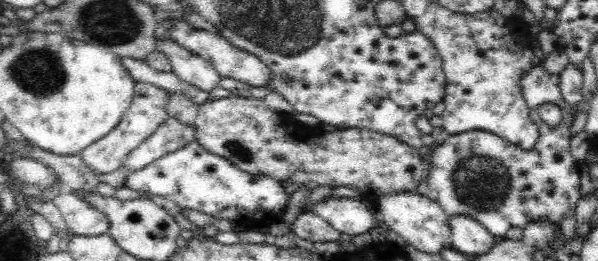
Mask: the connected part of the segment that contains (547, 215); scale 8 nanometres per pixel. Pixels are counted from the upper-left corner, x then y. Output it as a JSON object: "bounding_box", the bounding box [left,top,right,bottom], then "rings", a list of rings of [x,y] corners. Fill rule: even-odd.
{"bounding_box":[427,65,581,240],"rings":[[[535,65],[532,70],[522,76],[522,96],[528,106],[528,115],[538,126],[540,137],[530,151],[494,135],[490,131],[472,130],[456,135],[447,135],[442,145],[435,144],[431,148],[430,164],[427,172],[429,192],[427,196],[442,206],[446,215],[464,215],[481,223],[497,240],[501,240],[512,228],[524,229],[527,223],[552,222],[560,228],[560,221],[564,214],[575,209],[581,198],[579,163],[570,154],[570,127],[574,120],[574,106],[563,98],[559,86],[559,76],[551,75],[541,65]],[[544,103],[558,105],[562,112],[562,120],[556,126],[546,124],[538,115],[538,107]]]}

